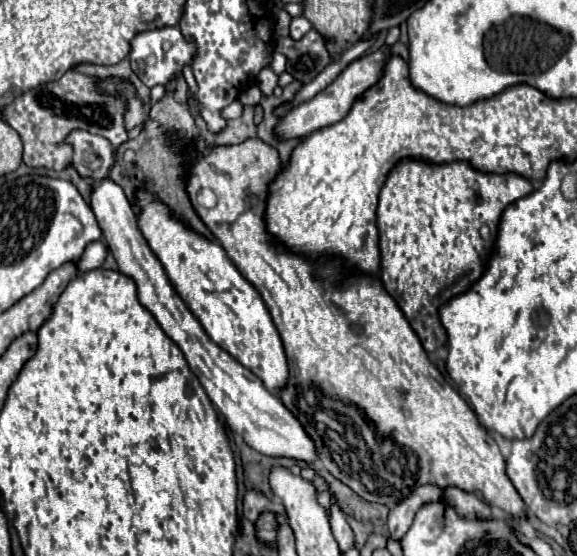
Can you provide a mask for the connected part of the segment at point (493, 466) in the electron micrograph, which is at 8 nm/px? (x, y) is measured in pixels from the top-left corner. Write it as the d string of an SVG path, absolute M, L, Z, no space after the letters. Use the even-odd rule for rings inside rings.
M246 140L238 146L220 146L216 150L212 150L212 154L206 154L202 156L194 166L192 170L188 171L188 194L190 194L190 200L198 212L198 216L202 218L202 222L210 228L210 232L214 232L214 236L218 238L218 242L222 244L222 248L226 250L226 254L230 256L230 260L234 262L234 266L240 270L240 274L260 292L260 296L264 298L268 310L270 310L270 316L282 336L282 342L284 342L284 350L286 350L286 358L288 358L288 366L290 366L290 380L288 380L288 386L284 390L280 390L280 398L284 402L284 406L300 420L300 424L306 428L306 432L310 434L310 438L316 442L316 448L318 448L318 458L320 462L328 468L328 472L332 476L336 476L340 482L344 482L348 488L352 488L358 496L362 496L364 500L368 502L376 502L376 504L386 504L386 506L392 506L392 504L398 504L398 500L404 500L406 496L410 496L410 492L414 492L414 488L422 486L422 484L432 484L432 486L438 486L442 490L454 486L454 488L460 488L464 492L480 492L484 502L504 510L506 514L512 514L514 518L518 520L526 520L528 518L528 512L524 508L524 502L520 498L520 494L516 492L514 484L510 482L510 478L506 476L506 462L498 450L498 444L494 442L494 438L478 424L476 420L476 414L472 412L472 408L468 406L468 402L450 386L450 382L438 372L438 368L428 360L428 354L426 350L422 348L416 332L410 328L406 316L402 314L402 310L398 308L396 300L384 290L384 286L374 280L374 278L368 278L368 276L362 276L362 280L358 276L352 276L348 280L342 278L342 268L340 268L340 262L338 260L320 260L320 262L306 262L302 256L296 256L296 254L290 254L288 250L284 250L282 246L276 246L266 230L264 230L264 206L266 206L266 188L268 188L268 182L276 176L276 172L280 170L282 162L278 158L278 152L276 148L268 146L266 142L262 140ZM202 188L210 188L216 196L218 196L218 202L212 210L206 210L198 204L196 196Z

